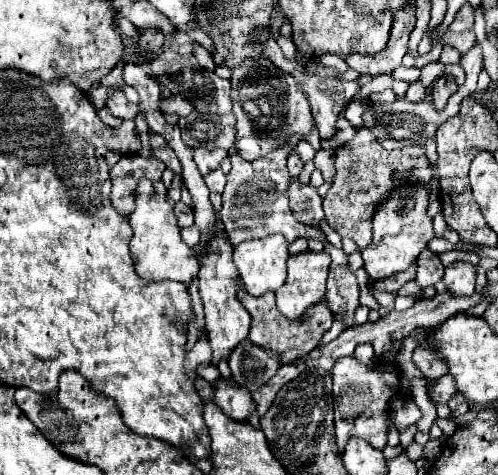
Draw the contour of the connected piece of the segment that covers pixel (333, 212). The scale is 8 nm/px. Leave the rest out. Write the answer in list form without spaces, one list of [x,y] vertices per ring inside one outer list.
[[[369,128],[357,130],[357,136],[347,142],[349,150],[335,156],[335,180],[323,198],[327,224],[343,238],[351,238],[363,250],[371,242],[371,218],[379,200],[387,196],[391,186],[405,182],[427,184],[431,180],[429,162],[425,162],[423,148],[397,148],[385,150]]]

